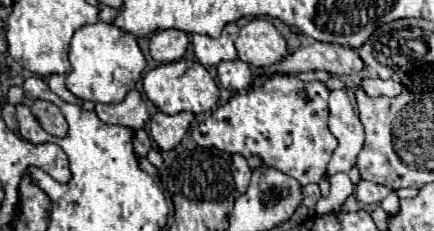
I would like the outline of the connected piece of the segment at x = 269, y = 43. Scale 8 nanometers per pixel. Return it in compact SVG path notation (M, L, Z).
M255 18L241 28L235 48L239 52L239 60L251 64L253 68L269 66L287 54L283 36L263 18Z

